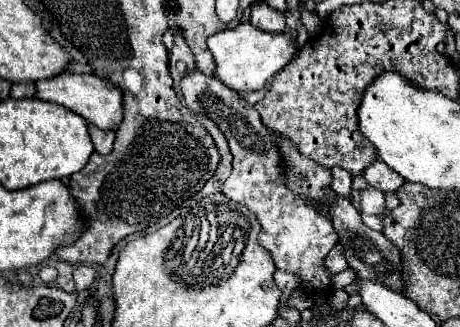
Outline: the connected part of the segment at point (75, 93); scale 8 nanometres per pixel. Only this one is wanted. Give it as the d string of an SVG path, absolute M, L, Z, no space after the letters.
M62 74L50 80L40 80L36 84L38 88L38 98L48 100L54 104L60 104L80 116L88 124L94 124L102 130L116 130L120 126L120 120L124 116L124 104L122 104L122 90L112 84L110 80L104 80L96 74Z

